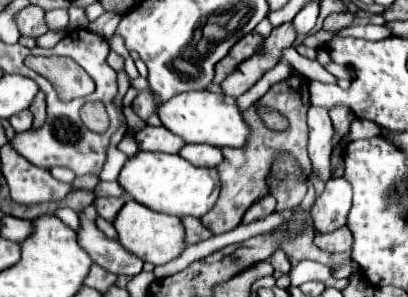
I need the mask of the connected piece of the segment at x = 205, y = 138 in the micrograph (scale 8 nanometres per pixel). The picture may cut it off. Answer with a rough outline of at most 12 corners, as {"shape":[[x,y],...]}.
{"shape":[[186,91],[158,107],[186,143],[244,147],[236,99]]}

